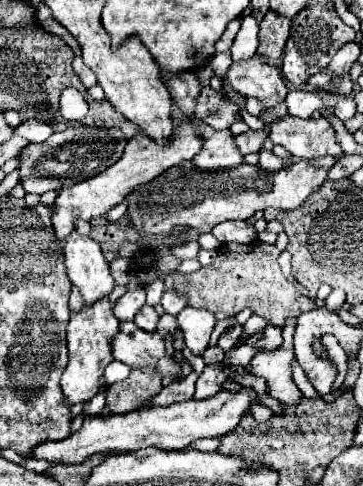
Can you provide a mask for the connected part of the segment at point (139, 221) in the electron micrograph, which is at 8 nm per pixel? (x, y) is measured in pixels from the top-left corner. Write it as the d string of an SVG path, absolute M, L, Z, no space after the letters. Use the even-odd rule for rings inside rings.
M331 156L299 160L271 174L245 162L231 170L217 172L195 170L191 162L183 162L129 194L127 214L131 224L143 234L167 234L175 226L189 226L199 228L201 232L211 232L211 228L223 220L247 220L257 210L293 210L301 206L305 198L327 180L327 172L335 162L337 158Z

